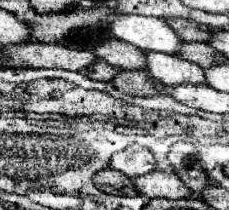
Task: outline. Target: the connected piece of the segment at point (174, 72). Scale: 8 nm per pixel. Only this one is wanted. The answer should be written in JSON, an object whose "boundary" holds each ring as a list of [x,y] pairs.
{"boundary":[[[148,52],[148,72],[160,80],[166,86],[180,86],[180,84],[204,84],[204,72],[198,64],[188,62],[178,56],[168,56],[168,54],[158,54],[158,52]]]}

